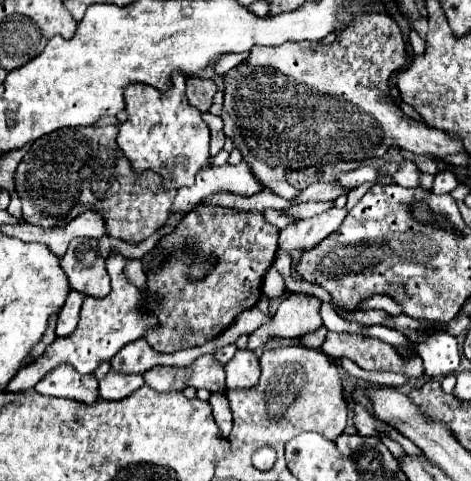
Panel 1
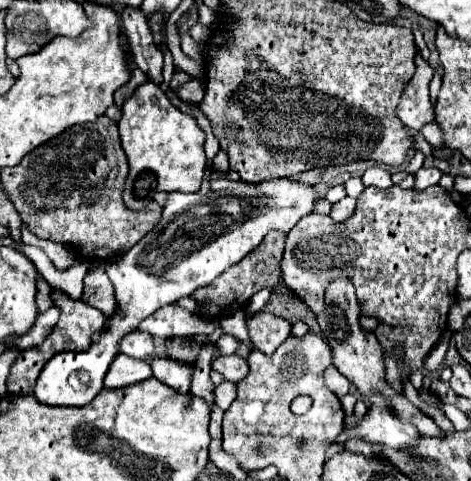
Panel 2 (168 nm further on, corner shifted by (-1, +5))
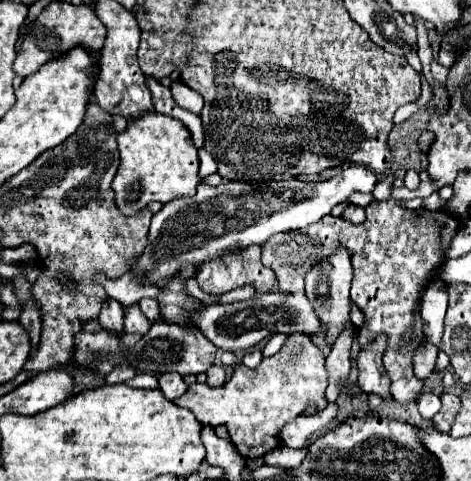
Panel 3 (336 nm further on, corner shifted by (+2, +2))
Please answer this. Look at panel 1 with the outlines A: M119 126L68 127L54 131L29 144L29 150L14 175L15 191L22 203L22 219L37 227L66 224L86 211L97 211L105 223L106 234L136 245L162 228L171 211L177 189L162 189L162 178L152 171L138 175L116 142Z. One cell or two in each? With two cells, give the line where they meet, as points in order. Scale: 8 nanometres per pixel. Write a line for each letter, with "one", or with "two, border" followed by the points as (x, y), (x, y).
A: one

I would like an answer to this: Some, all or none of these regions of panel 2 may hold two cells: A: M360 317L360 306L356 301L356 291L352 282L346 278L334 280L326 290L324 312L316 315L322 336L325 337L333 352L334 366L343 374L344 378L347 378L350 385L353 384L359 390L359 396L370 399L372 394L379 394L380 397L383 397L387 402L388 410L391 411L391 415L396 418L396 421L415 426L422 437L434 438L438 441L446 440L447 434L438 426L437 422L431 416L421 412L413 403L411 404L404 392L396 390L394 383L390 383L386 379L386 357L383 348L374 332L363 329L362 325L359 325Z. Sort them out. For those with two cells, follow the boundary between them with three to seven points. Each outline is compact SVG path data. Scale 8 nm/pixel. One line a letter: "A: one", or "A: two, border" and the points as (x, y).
A: one

